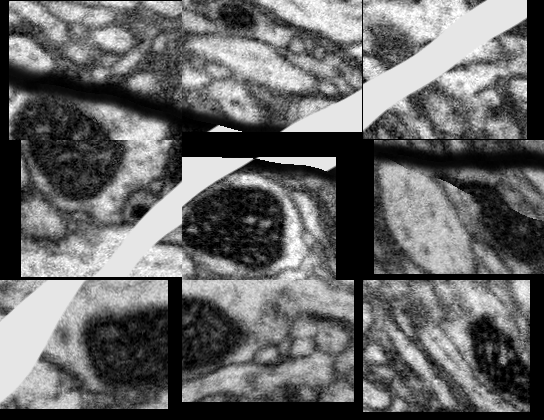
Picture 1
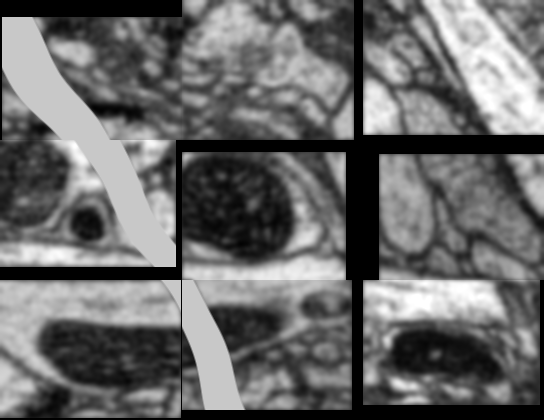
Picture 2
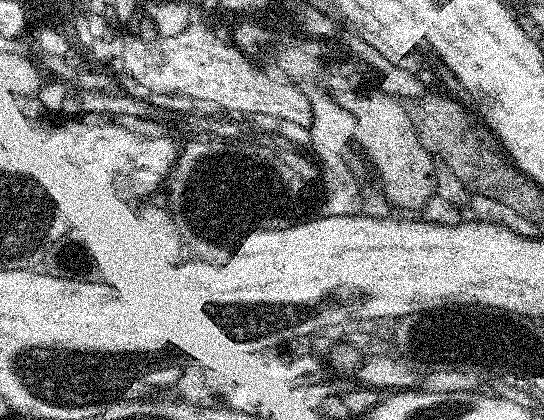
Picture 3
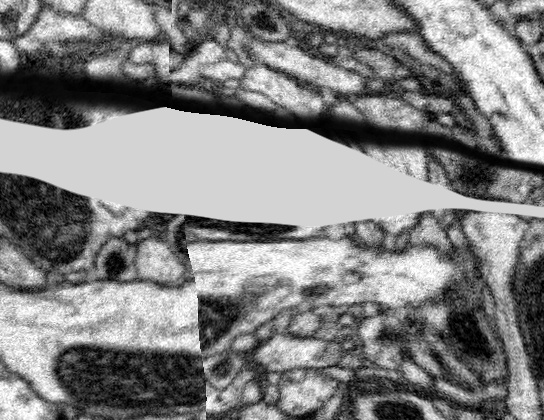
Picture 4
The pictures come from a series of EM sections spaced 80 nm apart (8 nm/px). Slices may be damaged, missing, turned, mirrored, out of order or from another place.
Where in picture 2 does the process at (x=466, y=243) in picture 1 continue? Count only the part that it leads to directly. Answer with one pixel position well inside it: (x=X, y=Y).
(x=405, y=208)

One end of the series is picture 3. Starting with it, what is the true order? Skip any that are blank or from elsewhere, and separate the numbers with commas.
3, 2, 4, 1

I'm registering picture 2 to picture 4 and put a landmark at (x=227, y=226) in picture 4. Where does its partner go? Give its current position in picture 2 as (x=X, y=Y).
(x=222, y=247)

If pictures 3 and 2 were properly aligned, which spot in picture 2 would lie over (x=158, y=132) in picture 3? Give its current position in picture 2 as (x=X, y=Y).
(x=173, y=132)

